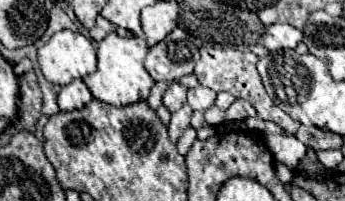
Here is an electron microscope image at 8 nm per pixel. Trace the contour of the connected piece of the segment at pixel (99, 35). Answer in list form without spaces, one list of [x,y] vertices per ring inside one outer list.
[[[98,17],[98,19],[96,19],[96,25],[90,29],[90,37],[92,37],[94,41],[102,41],[108,33],[118,33],[120,37],[128,37],[128,35],[130,35],[126,29],[116,27],[114,23],[110,23],[110,21],[104,19],[104,17]]]

